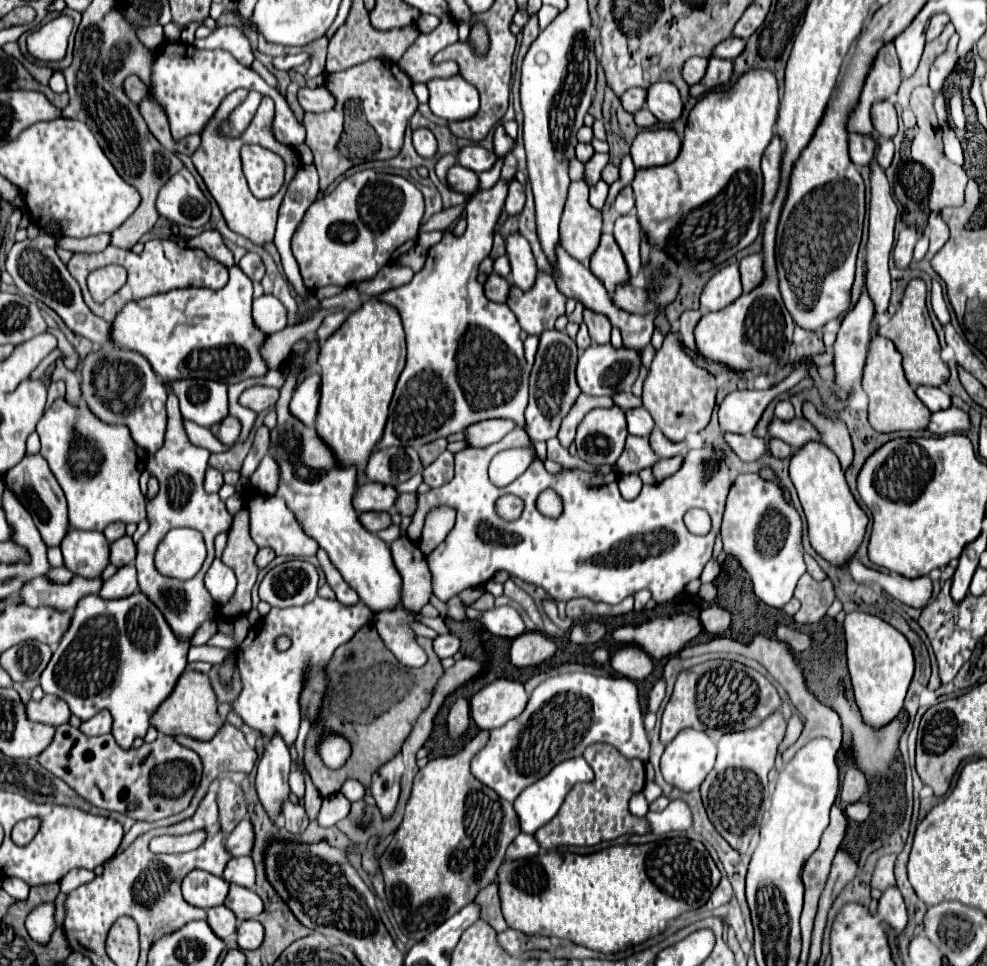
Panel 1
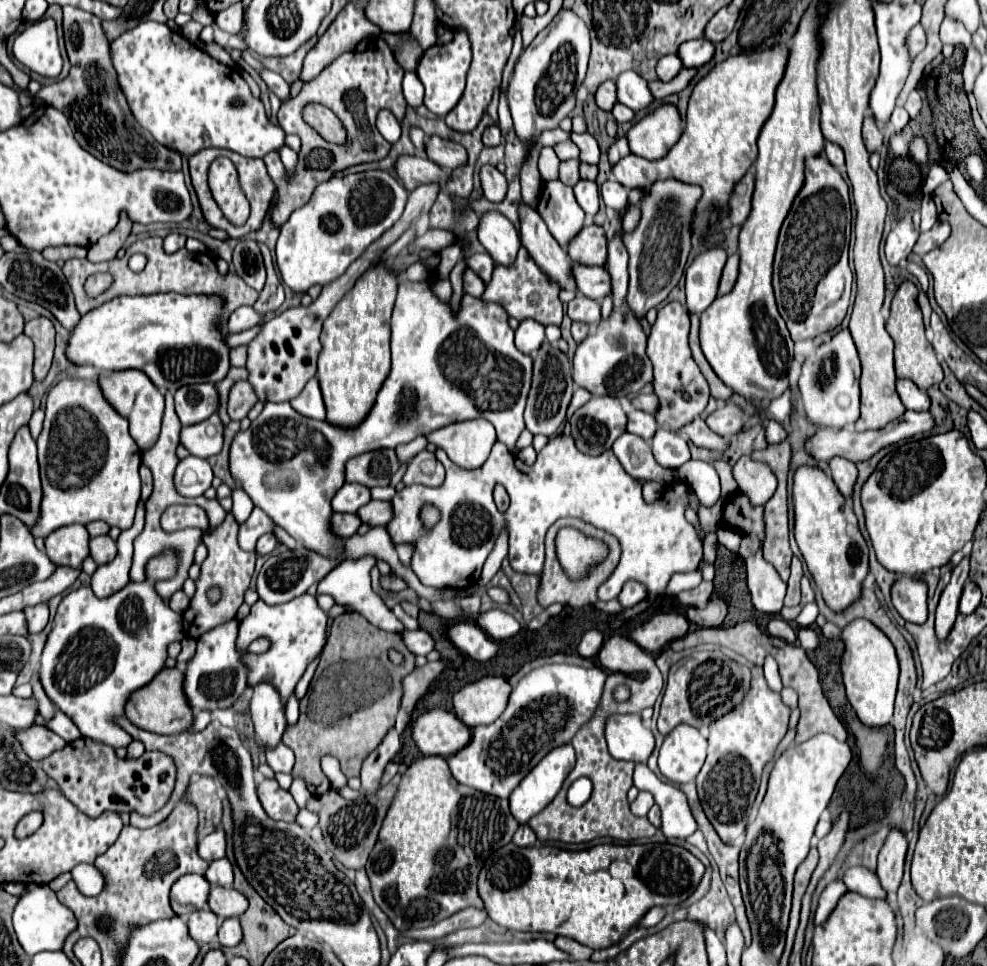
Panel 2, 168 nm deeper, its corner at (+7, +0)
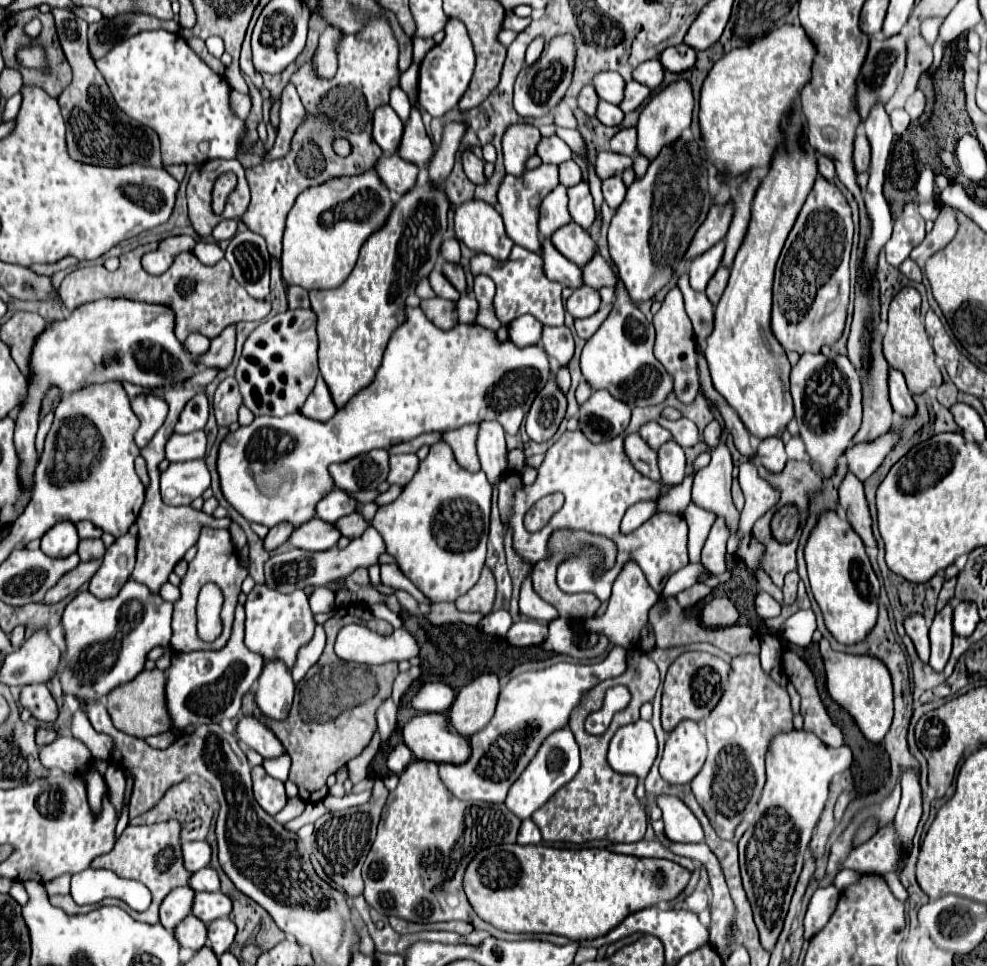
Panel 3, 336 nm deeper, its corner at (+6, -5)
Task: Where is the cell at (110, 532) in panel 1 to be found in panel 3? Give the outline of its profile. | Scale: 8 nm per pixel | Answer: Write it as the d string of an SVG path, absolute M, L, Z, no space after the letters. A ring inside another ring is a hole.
M80 521L76 523L76 529L78 529L78 535L80 539L94 539L94 537L102 537L102 529L98 529L96 525L88 523L88 521Z

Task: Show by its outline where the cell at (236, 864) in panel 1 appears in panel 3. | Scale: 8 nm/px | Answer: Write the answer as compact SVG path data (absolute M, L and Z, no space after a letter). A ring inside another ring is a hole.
M204 867L192 875L190 887L194 891L220 891L218 873L212 867Z

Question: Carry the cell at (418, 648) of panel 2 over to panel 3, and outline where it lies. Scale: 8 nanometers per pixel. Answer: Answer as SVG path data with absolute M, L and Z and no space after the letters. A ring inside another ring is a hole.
M346 625L336 639L336 655L340 659L364 665L408 661L418 657L418 653L420 645L406 629L396 629L390 637L382 637L362 625Z

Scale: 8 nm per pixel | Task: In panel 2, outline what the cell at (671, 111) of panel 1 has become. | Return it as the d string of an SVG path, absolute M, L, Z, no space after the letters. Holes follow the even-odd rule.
M631 70L621 72L615 80L615 86L617 86L617 102L633 110L643 110L653 100L647 88L647 82L637 72L631 72Z

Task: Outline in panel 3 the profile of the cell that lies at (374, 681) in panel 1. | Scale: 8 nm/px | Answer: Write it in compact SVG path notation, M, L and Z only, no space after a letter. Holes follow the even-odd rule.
M352 603L346 607L340 607L338 613L324 623L326 629L326 649L318 663L310 667L306 679L302 679L296 685L294 705L290 711L290 717L282 723L260 717L260 711L254 703L254 695L248 693L242 701L242 713L250 717L258 717L258 721L266 723L268 729L282 741L282 745L288 749L288 755L292 759L290 767L290 781L298 785L300 797L306 803L322 801L326 797L326 777L330 773L336 773L340 767L344 767L350 759L358 757L366 745L372 741L378 725L376 725L376 711L378 707L392 695L392 683L396 679L398 663L384 663L384 665L352 665L348 661L340 661L336 657L332 645L336 641L336 633L350 623L364 625L372 631L378 631L380 635L386 635L392 631L392 625L376 619L370 609L362 603Z

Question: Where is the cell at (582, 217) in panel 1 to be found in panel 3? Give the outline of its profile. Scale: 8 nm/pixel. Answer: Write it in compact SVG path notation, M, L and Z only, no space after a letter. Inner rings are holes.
M558 185L552 193L548 193L540 205L540 233L542 237L550 239L560 225L568 225L572 221L568 213L568 189L564 185Z

